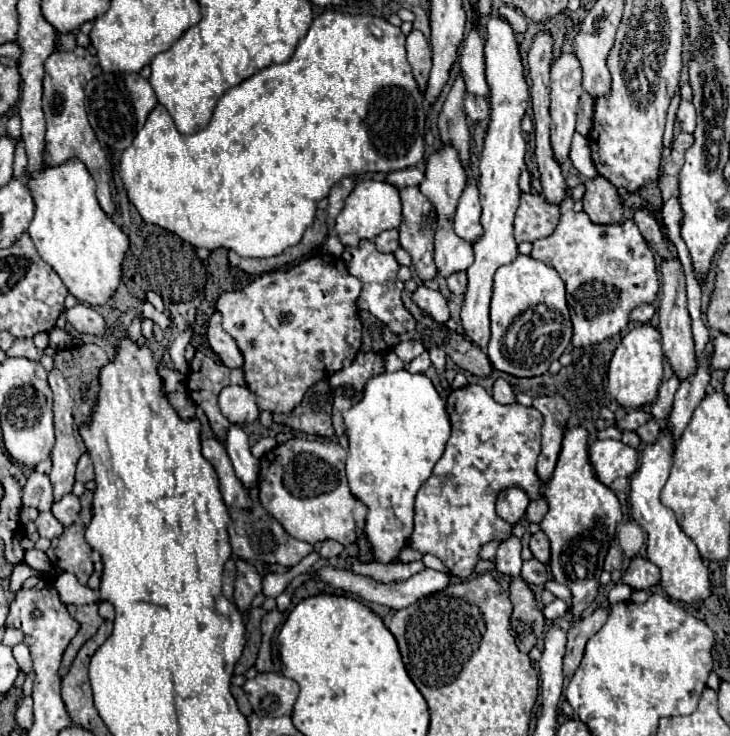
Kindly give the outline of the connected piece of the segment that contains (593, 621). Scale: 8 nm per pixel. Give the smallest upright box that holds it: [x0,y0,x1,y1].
[563,609,607,677]

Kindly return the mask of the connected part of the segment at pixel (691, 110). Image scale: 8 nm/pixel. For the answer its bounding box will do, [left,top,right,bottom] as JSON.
[677,101,697,133]

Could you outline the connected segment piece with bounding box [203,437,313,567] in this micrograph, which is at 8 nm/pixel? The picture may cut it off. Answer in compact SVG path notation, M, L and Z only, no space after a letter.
M205 439L203 441L203 457L215 467L217 475L219 475L219 485L221 485L221 493L225 499L225 505L229 509L231 515L231 527L229 527L229 537L231 537L231 549L235 555L243 557L245 561L261 561L261 563L269 563L269 565L283 565L283 567L293 567L297 565L307 553L313 551L313 547L305 541L297 541L293 539L283 527L281 523L277 523L259 503L259 489L251 487L245 489L245 485L237 479L231 459L225 451L225 445L217 439Z

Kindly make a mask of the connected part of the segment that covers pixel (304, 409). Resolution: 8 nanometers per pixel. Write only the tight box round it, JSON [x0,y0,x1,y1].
[273,381,335,437]

